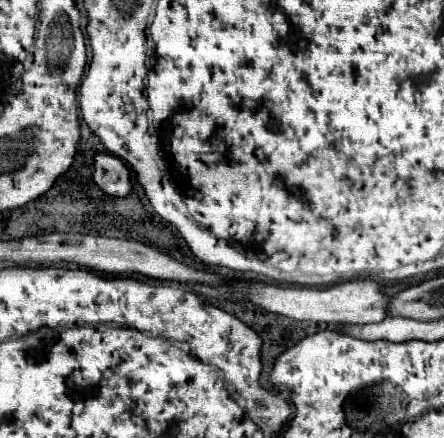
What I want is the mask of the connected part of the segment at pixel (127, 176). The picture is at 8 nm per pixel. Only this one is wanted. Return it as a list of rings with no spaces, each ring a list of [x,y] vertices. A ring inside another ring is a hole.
[[[95,153],[93,157],[93,181],[99,189],[103,189],[107,195],[123,197],[131,193],[131,173],[125,167],[125,163],[107,153]]]

